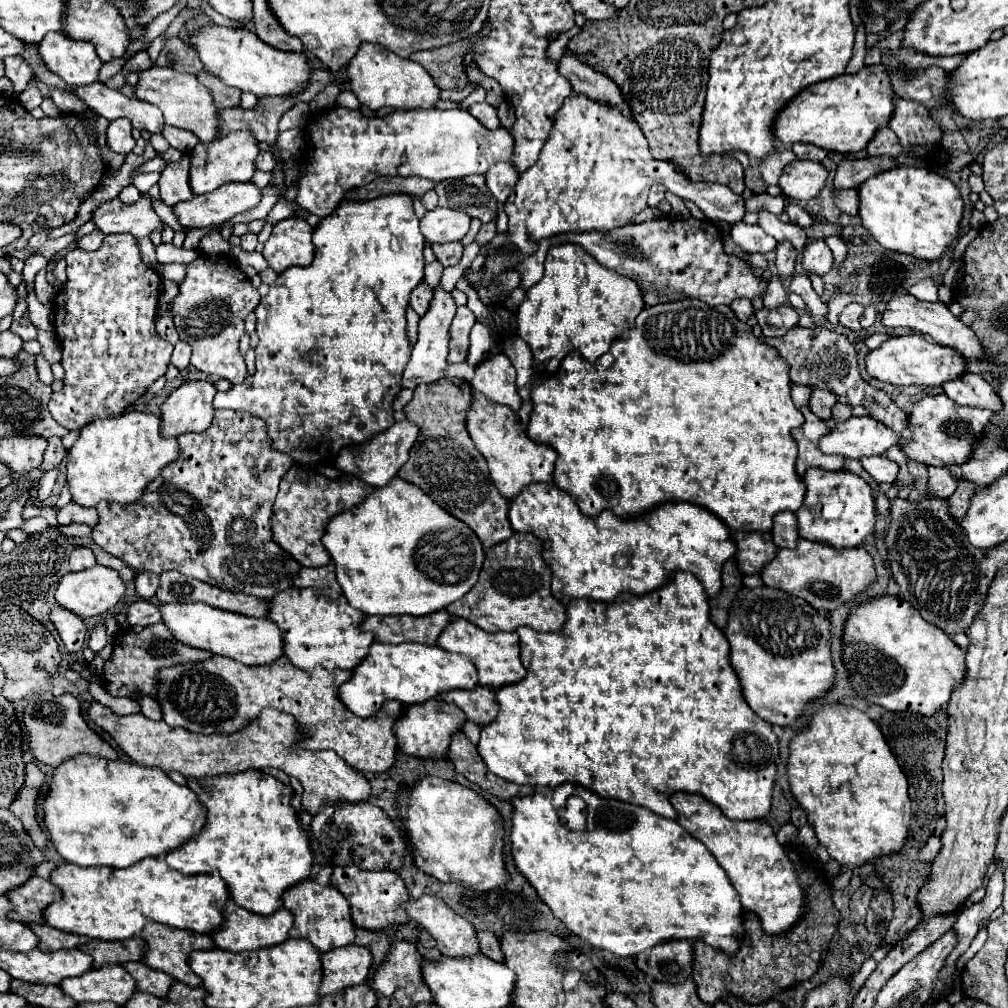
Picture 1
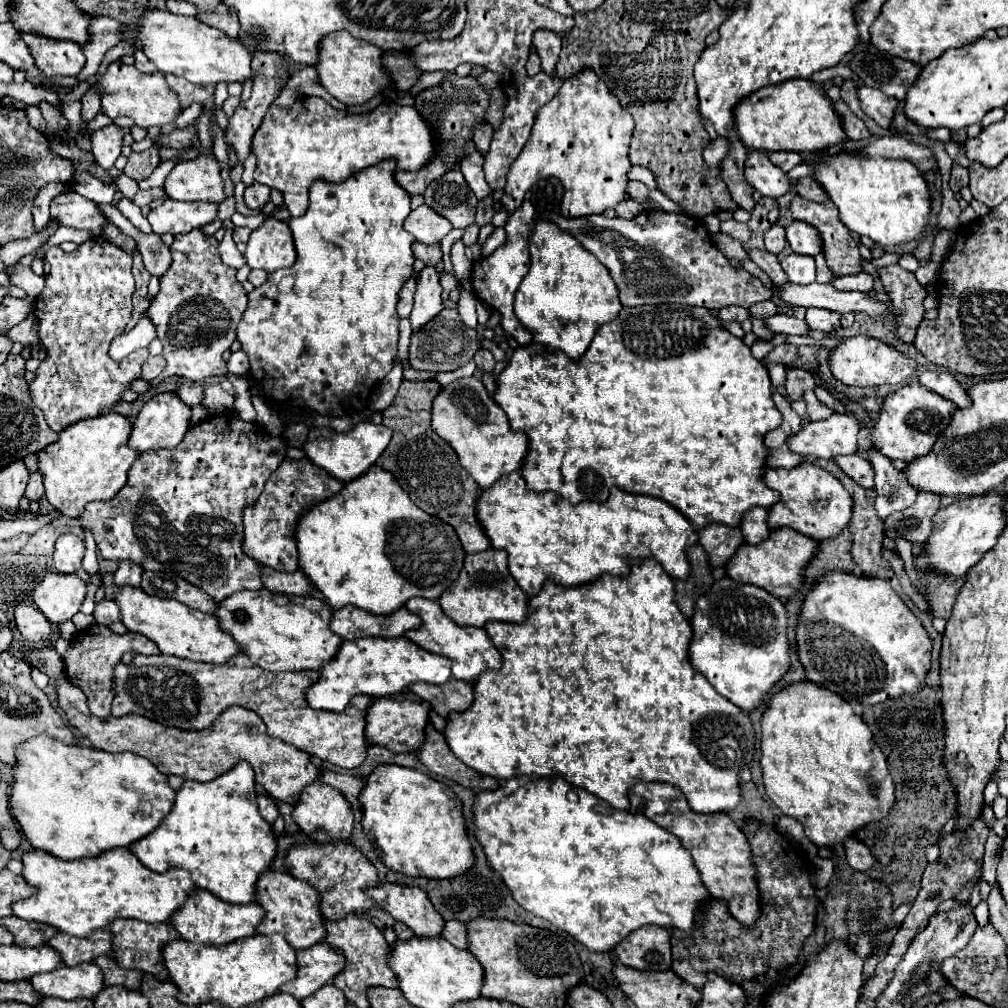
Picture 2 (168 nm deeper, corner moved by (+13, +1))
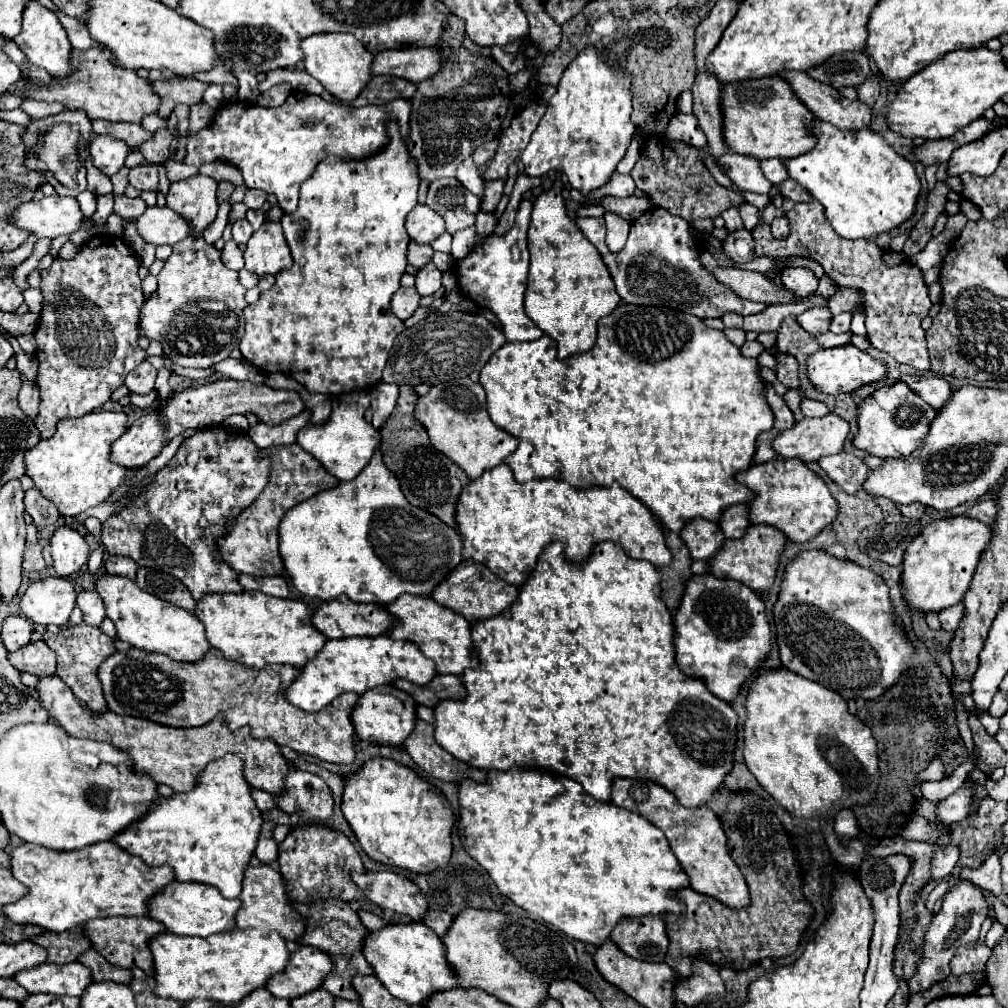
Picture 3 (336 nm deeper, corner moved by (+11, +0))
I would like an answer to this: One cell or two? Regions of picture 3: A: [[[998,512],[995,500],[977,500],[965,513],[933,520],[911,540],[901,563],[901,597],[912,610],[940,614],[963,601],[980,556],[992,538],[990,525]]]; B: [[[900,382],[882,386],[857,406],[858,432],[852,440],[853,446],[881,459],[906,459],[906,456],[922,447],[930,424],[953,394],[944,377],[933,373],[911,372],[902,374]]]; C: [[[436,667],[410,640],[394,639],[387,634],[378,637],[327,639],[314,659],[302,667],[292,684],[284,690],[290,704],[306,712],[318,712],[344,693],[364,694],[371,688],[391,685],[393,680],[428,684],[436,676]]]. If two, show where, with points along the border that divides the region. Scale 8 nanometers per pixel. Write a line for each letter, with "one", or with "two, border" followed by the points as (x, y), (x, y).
A: two, border (965, 516), (980, 520), (989, 525)
B: two, border (901, 381), (919, 395), (936, 410)
C: one

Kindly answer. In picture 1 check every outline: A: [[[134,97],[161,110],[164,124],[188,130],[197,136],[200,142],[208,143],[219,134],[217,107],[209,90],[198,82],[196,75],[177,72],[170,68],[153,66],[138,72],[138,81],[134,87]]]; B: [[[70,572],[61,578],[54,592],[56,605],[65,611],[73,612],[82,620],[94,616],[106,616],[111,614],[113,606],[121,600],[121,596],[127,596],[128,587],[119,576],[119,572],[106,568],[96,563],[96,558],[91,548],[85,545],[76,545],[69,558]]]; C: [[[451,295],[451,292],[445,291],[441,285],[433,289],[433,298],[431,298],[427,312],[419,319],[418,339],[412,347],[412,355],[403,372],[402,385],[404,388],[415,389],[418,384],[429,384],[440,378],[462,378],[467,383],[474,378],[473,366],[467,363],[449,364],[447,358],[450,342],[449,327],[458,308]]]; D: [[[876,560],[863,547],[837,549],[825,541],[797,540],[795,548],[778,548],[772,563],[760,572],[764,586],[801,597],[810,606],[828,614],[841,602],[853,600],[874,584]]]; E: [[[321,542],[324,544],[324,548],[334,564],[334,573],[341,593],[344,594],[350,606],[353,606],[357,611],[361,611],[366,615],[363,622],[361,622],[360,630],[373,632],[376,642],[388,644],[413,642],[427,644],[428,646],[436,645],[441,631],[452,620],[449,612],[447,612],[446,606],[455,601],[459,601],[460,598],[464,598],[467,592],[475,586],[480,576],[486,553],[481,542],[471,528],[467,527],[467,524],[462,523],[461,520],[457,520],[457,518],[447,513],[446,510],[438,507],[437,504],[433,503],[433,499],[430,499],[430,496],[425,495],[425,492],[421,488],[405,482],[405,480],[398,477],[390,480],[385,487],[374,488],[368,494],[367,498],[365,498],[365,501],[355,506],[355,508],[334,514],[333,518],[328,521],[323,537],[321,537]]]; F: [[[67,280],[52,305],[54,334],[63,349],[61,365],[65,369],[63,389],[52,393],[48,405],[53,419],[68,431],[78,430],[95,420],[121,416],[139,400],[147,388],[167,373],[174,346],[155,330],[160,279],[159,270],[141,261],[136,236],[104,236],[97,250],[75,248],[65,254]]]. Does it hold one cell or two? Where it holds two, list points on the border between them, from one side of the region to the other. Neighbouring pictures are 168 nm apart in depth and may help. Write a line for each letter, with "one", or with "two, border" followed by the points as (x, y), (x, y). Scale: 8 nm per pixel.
A: one
B: two, border (95, 562), (84, 570), (70, 571)
C: one
D: one
E: two, border (445, 609), (443, 608), (424, 615), (366, 615)
F: one

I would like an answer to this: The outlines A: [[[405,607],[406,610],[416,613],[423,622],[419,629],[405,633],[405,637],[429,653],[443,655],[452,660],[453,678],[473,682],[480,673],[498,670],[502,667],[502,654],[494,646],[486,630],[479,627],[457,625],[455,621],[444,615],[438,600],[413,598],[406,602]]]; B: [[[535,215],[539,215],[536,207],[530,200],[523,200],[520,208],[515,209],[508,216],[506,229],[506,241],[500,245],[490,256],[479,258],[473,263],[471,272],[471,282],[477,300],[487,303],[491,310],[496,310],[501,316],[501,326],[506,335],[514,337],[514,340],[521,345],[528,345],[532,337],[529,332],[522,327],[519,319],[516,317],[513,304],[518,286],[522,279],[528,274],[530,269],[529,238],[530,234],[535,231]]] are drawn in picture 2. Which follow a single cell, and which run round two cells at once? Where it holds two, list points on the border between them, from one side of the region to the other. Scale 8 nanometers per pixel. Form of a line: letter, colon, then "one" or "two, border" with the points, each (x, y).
A: one
B: one

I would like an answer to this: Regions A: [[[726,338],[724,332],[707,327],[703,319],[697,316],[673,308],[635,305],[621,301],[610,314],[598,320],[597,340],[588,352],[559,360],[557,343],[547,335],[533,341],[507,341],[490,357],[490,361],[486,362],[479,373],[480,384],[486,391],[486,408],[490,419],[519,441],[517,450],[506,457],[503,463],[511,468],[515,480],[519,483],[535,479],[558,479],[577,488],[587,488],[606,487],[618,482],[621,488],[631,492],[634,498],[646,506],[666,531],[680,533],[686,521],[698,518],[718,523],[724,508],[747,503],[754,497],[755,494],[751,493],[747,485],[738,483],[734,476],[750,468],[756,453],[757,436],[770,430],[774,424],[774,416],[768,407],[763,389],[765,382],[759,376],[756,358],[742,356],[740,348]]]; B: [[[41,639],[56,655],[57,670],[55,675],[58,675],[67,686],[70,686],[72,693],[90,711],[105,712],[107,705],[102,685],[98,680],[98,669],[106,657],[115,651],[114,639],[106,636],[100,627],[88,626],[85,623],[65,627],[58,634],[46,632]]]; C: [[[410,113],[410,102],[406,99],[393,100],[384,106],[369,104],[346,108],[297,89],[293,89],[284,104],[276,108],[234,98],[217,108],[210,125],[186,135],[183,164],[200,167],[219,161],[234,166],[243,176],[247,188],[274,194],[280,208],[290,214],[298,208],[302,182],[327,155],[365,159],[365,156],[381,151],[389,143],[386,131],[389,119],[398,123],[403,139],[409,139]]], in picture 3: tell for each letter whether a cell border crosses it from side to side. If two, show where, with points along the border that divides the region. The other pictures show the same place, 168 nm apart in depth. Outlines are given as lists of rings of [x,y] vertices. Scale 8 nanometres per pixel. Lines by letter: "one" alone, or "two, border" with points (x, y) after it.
A: one
B: one
C: one

